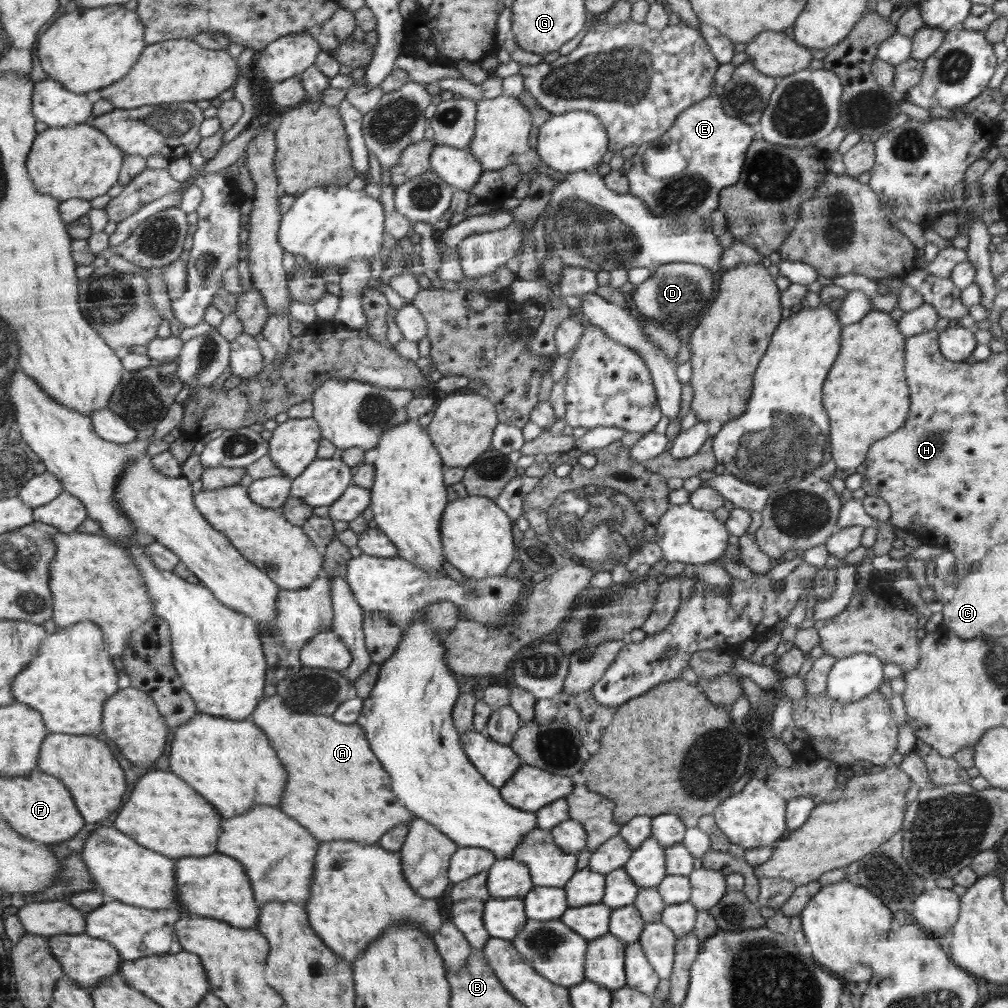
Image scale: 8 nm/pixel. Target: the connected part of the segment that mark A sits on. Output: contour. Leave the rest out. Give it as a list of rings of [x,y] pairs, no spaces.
[[[278,693],[260,699],[259,706],[249,716],[265,734],[272,736],[272,744],[276,744],[276,752],[280,752],[280,760],[284,760],[284,768],[288,768],[288,788],[284,788],[282,806],[288,816],[300,820],[312,836],[318,840],[340,840],[350,838],[353,842],[374,844],[378,838],[390,828],[398,824],[410,824],[414,816],[400,802],[391,788],[391,775],[380,763],[379,757],[371,748],[364,728],[356,723],[343,723],[331,715],[296,712],[284,703]]]

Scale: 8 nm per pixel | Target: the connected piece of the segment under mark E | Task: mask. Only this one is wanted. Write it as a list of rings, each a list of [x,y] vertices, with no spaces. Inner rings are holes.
[[[718,94],[708,96],[708,100],[700,104],[692,104],[688,112],[676,121],[676,128],[667,132],[662,138],[651,143],[641,144],[635,148],[635,154],[628,158],[622,171],[630,180],[630,193],[642,198],[656,216],[688,216],[691,212],[705,220],[706,231],[712,232],[712,212],[718,208],[718,192],[726,186],[732,186],[740,178],[744,154],[748,144],[752,143],[752,128],[744,121],[734,116],[728,116],[723,110],[723,102]],[[670,142],[679,144],[679,151],[684,156],[687,165],[681,172],[672,177],[662,179],[652,178],[645,172],[644,153],[648,149],[664,146]],[[678,184],[678,186],[670,186]]]

